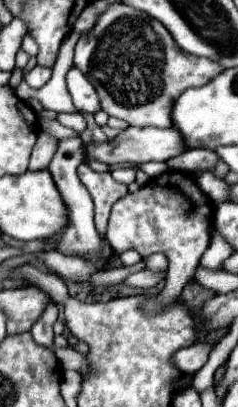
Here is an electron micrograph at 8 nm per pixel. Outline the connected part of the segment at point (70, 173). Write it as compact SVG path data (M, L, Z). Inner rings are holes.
M74 137L74 139L64 139L60 141L58 145L58 151L48 167L60 195L62 195L62 201L68 209L68 225L64 229L64 235L62 235L62 241L60 241L60 249L64 249L64 253L96 253L96 249L100 249L100 237L96 233L96 227L94 227L94 205L92 205L92 197L88 197L88 191L84 189L84 185L80 185L78 181L78 175L76 175L76 167L84 161L82 157L82 139L80 137Z

